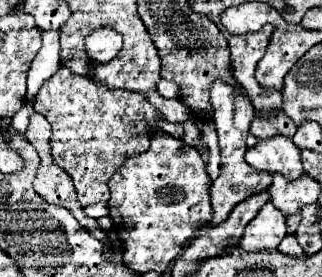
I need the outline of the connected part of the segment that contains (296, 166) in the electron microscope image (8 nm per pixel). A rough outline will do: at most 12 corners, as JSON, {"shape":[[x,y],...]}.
{"shape":[[287,136],[259,140],[245,160],[289,180],[303,174],[301,150]]}

